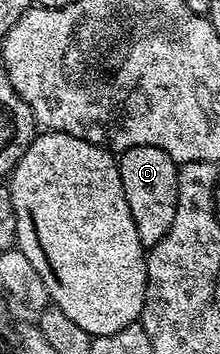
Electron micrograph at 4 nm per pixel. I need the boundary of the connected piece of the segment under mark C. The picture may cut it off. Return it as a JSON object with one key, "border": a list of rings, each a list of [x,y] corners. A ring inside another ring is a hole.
{"border":[[[130,147],[118,157],[122,175],[122,191],[126,191],[126,203],[130,203],[130,215],[134,215],[134,227],[138,227],[138,239],[151,247],[157,245],[170,231],[176,210],[176,174],[178,162],[170,159],[166,151],[158,147]]]}

